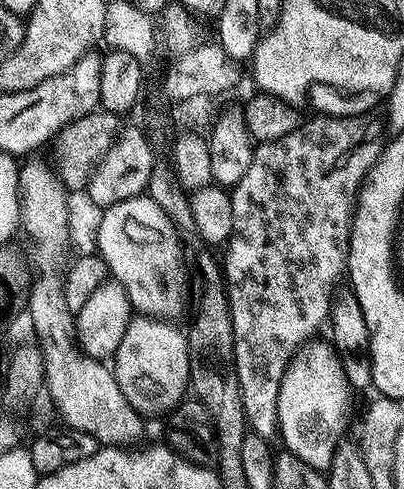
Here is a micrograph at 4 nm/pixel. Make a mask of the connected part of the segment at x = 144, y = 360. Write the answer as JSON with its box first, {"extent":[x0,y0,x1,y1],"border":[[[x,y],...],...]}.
{"extent":[111,315,189,415],"border":[[[137,315],[130,320],[125,329],[123,339],[116,353],[111,358],[111,368],[115,375],[115,383],[119,383],[119,391],[123,391],[123,399],[131,403],[131,407],[142,415],[162,413],[168,415],[186,400],[189,384],[189,338],[184,332],[177,330],[176,324],[155,317]]]}

